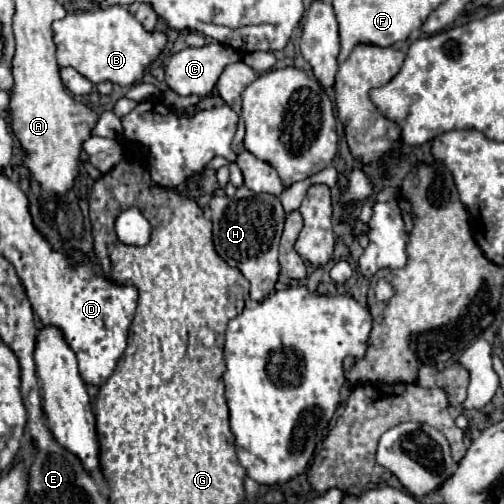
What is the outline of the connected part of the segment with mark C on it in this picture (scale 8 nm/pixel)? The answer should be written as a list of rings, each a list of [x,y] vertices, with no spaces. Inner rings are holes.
[[[206,43],[204,47],[186,47],[170,57],[170,61],[166,65],[166,83],[170,89],[174,89],[180,95],[206,97],[206,95],[210,95],[210,91],[216,85],[224,67],[230,63],[236,63],[240,59],[242,59],[242,55],[224,43]]]

